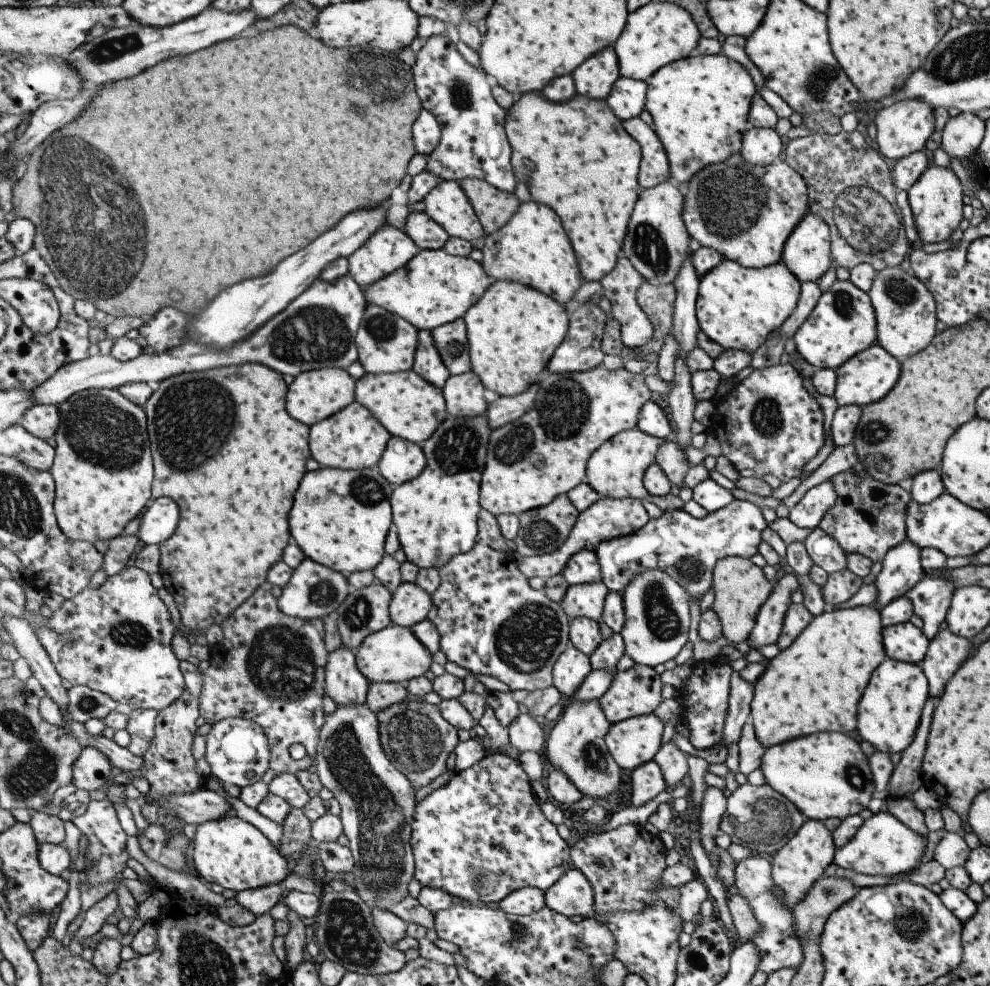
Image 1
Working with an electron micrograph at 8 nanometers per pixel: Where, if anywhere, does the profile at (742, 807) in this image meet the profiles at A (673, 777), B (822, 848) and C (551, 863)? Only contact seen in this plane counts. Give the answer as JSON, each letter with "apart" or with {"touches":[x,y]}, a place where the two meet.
{"A":"apart","B":{"touches":[790,837]},"C":"apart"}

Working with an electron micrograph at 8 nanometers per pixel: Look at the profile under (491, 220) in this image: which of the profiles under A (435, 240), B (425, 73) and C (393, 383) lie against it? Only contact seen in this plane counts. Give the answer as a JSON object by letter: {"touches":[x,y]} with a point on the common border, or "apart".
{"A":"apart","B":{"touches":[489,182]},"C":"apart"}

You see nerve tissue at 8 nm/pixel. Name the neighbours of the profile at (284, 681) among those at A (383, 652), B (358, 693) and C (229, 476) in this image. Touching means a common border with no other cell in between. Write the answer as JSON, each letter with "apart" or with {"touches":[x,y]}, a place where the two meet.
{"A":"apart","B":{"touches":[326,672]},"C":{"touches":[243,602]}}

